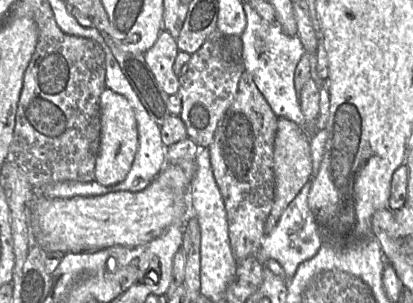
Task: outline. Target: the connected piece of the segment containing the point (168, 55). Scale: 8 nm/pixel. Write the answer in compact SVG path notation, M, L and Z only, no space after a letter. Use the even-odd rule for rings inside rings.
M162 29L154 45L145 53L145 60L161 88L169 95L178 92L180 81L173 66L179 50L176 40Z

